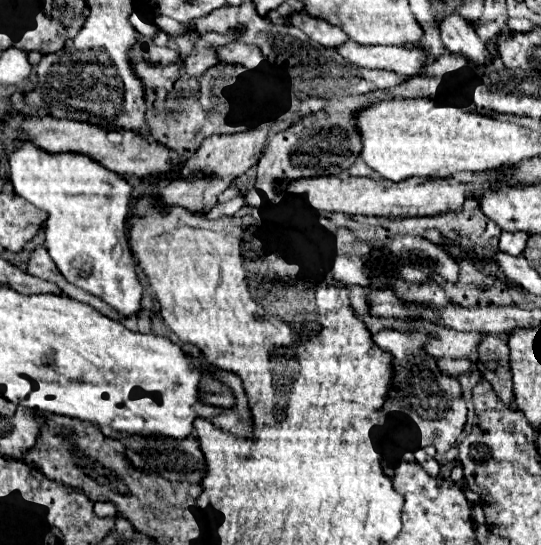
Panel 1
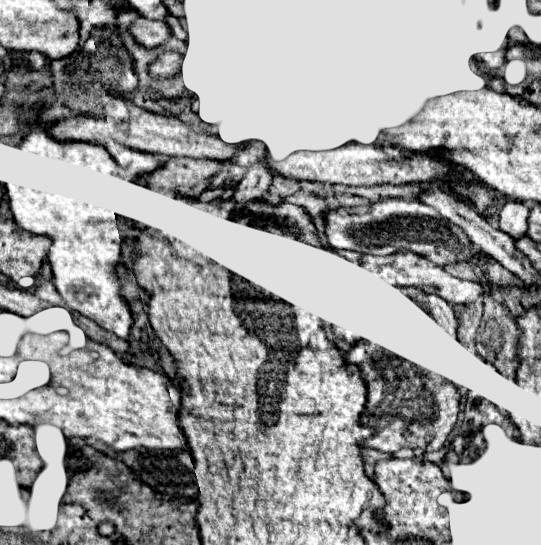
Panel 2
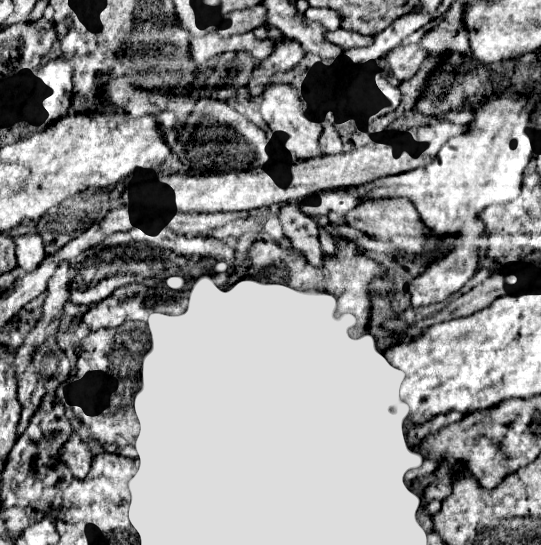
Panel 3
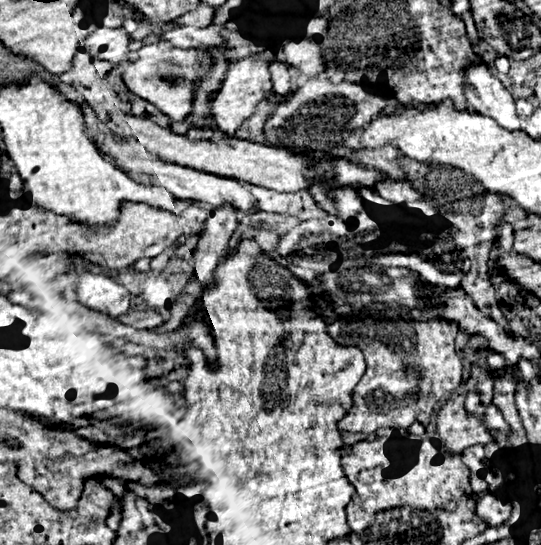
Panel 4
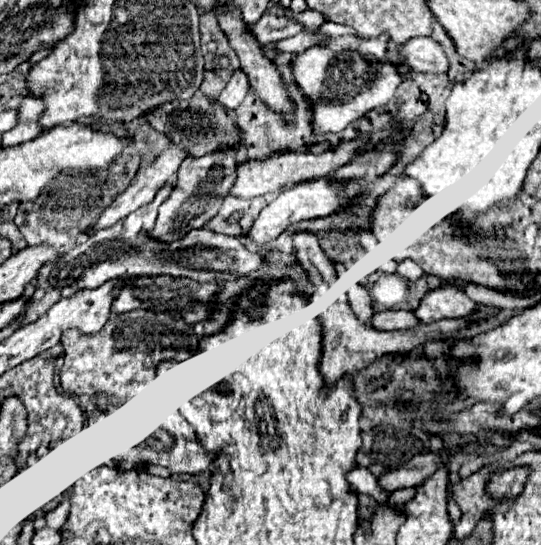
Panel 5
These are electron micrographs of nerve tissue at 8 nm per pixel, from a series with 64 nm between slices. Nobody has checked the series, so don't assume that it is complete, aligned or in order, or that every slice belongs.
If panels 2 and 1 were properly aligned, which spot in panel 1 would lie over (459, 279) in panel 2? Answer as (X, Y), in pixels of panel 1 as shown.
(456, 308)

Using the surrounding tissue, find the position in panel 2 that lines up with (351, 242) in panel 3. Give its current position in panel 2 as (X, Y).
(177, 246)

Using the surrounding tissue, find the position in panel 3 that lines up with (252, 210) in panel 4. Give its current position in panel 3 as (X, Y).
(276, 229)

